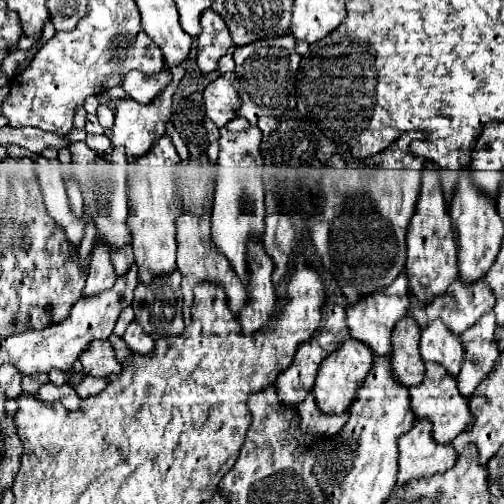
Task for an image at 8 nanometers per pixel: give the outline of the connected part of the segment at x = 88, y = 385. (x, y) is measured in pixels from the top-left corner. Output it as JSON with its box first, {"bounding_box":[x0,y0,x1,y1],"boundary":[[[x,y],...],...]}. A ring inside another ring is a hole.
{"bounding_box":[74,375,106,399],"boundary":[[[86,375],[84,381],[74,387],[74,391],[76,391],[82,399],[86,399],[86,397],[90,397],[90,395],[94,395],[94,393],[100,393],[104,387],[106,387],[106,379],[98,379],[98,377],[88,377],[88,375]]]}

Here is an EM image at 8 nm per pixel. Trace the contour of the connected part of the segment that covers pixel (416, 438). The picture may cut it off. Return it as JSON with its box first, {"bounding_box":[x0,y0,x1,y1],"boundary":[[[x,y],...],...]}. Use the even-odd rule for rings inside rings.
{"bounding_box":[398,419,456,485],"boundary":[[[420,419],[398,441],[398,485],[410,479],[430,477],[452,469],[456,451],[452,445],[440,445],[432,439],[432,423]]]}

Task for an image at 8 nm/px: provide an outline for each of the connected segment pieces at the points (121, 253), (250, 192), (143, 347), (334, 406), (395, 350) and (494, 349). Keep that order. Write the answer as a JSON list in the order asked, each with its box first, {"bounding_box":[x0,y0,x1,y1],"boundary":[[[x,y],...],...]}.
[{"bounding_box":[110,245,134,275],"boundary":[[[124,245],[124,249],[118,249],[118,253],[110,251],[110,257],[112,257],[116,275],[124,275],[128,271],[128,267],[134,263],[134,253],[132,253],[130,245]]]},{"bounding_box":[212,117,264,285],"boundary":[[[236,117],[220,129],[220,157],[216,161],[216,193],[214,193],[214,211],[212,211],[212,241],[216,237],[216,247],[222,255],[228,257],[238,277],[248,285],[248,267],[246,267],[246,243],[250,237],[260,239],[264,231],[264,189],[262,189],[262,151],[260,151],[262,133],[258,127]]]},{"bounding_box":[122,321,154,355],"boundary":[[[132,321],[126,329],[126,333],[122,335],[122,339],[126,341],[126,345],[140,355],[148,355],[154,349],[154,341],[140,329],[140,325],[136,325],[136,321]]]},{"bounding_box":[312,339,374,415],"boundary":[[[346,339],[344,345],[338,347],[334,353],[330,353],[318,369],[318,377],[316,377],[316,383],[312,389],[318,409],[328,415],[344,413],[356,399],[356,391],[362,387],[362,381],[366,379],[368,371],[372,369],[372,363],[374,363],[374,353],[372,353],[372,349],[368,349],[368,345],[364,345],[356,339]]]},{"bounding_box":[392,317,424,387],"boundary":[[[404,317],[394,325],[392,331],[392,375],[404,387],[420,385],[424,377],[424,363],[418,351],[420,327],[412,317]]]},{"bounding_box":[456,315,500,397],"boundary":[[[482,315],[482,319],[464,331],[460,337],[464,345],[464,365],[456,377],[460,395],[470,397],[478,383],[492,371],[494,363],[500,357],[498,345],[494,341],[494,331],[496,331],[496,321],[494,315]]]}]

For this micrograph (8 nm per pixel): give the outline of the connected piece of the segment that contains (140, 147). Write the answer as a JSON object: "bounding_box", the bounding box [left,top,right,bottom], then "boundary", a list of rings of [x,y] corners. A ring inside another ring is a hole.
{"bounding_box":[112,61,188,159],"boundary":[[[182,61],[180,65],[174,65],[174,67],[166,67],[166,71],[172,73],[172,81],[168,83],[168,89],[164,89],[164,93],[160,93],[160,97],[156,97],[156,101],[150,101],[148,105],[140,105],[138,101],[132,101],[132,99],[120,99],[116,103],[116,121],[112,127],[112,145],[124,147],[126,155],[130,159],[144,155],[152,147],[152,143],[164,135],[164,123],[172,115],[172,93],[178,87],[180,79],[184,77],[186,67],[188,67],[188,61]]]}

